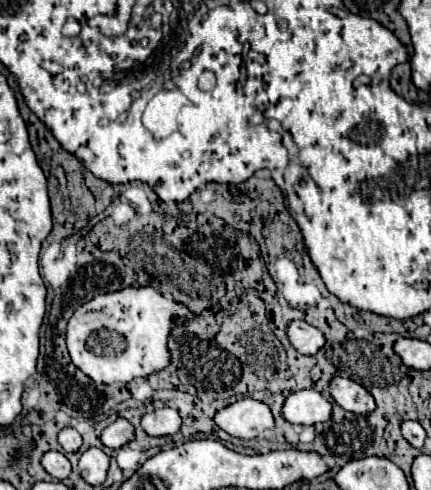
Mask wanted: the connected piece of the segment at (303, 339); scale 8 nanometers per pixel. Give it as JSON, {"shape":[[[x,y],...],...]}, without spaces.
{"shape":[[[291,320],[287,324],[287,338],[297,352],[311,354],[311,356],[317,354],[325,344],[323,334],[303,320]]]}

